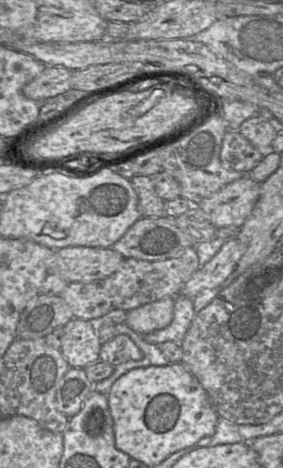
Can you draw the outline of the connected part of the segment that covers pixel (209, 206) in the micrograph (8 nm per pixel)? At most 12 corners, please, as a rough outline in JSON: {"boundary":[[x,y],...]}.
{"boundary":[[244,175],[198,208],[216,228],[240,228],[261,184]]}

